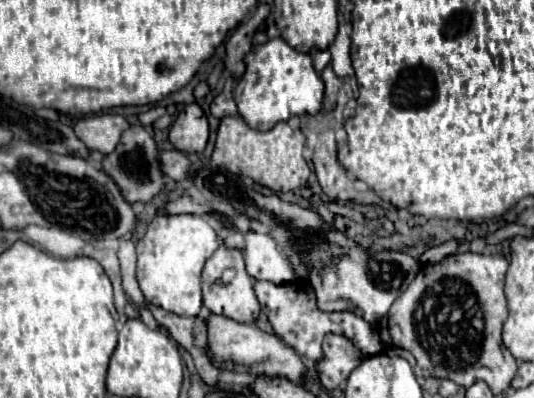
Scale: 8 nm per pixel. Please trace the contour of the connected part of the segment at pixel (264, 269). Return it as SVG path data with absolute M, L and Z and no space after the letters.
M247 230L243 254L245 254L247 272L255 280L269 280L275 284L285 284L295 278L287 258L283 258L283 254L277 250L275 240L269 234Z

